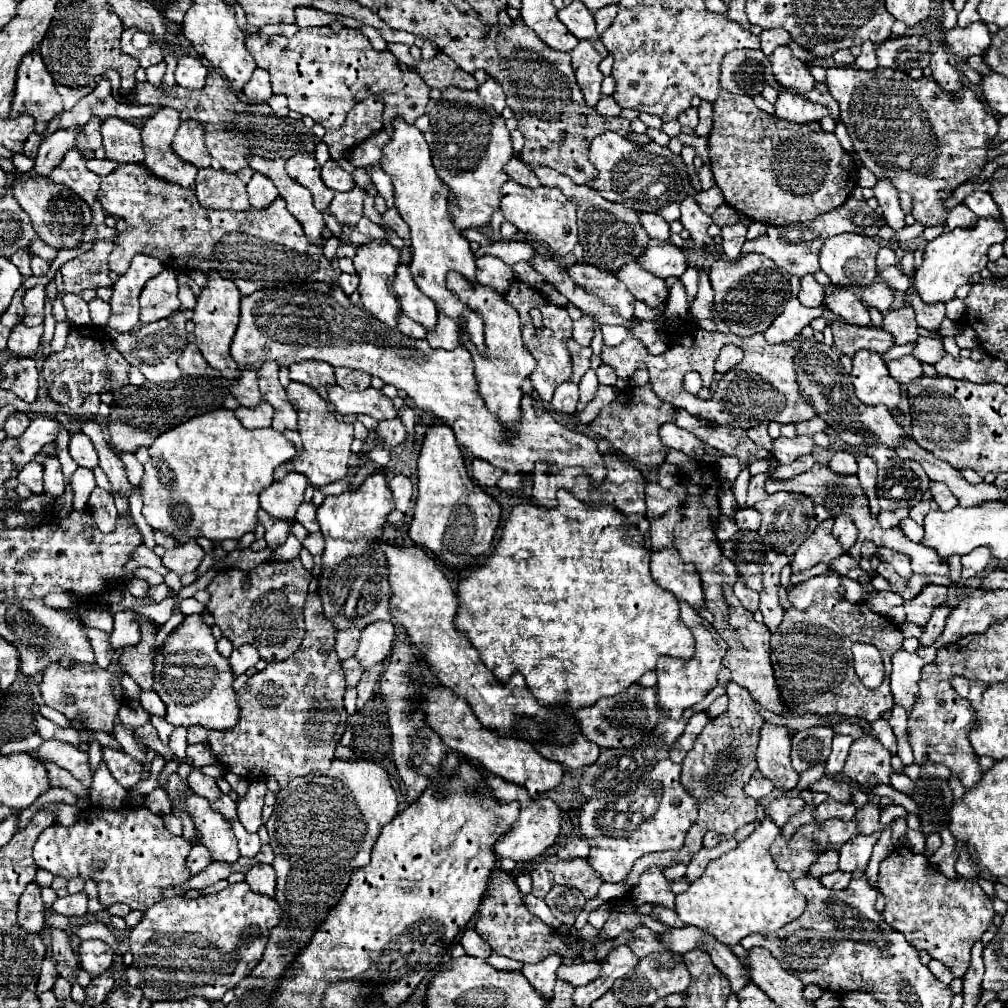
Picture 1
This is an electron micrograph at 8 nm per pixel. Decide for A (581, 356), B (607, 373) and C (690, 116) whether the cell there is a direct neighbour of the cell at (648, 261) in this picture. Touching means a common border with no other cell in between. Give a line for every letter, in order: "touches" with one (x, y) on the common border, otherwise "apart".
A: apart
B: apart
C: apart

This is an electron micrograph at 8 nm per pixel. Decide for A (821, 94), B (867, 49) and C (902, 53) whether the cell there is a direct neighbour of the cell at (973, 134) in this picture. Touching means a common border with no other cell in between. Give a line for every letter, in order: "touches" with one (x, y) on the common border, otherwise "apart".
A: touches (834, 99)
B: touches (865, 69)
C: touches (893, 68)

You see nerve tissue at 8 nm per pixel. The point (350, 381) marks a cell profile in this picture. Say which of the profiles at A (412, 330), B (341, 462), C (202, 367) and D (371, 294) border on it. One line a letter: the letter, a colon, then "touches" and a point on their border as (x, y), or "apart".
A: apart
B: apart
C: apart
D: apart

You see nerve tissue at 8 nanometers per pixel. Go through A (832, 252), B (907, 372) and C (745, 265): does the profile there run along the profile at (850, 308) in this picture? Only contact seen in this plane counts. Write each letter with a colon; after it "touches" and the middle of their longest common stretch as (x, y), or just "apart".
A: touches (842, 285)
B: apart
C: apart

